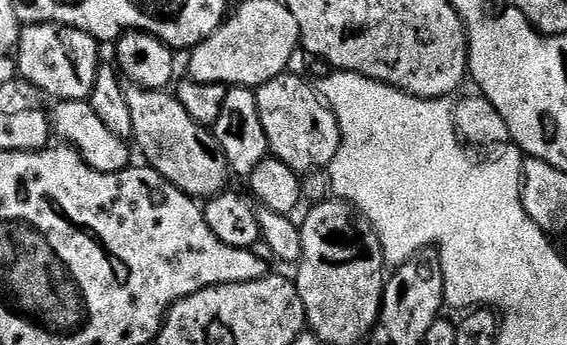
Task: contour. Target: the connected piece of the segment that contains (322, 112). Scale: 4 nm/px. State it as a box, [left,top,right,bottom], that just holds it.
[256,74,342,174]

